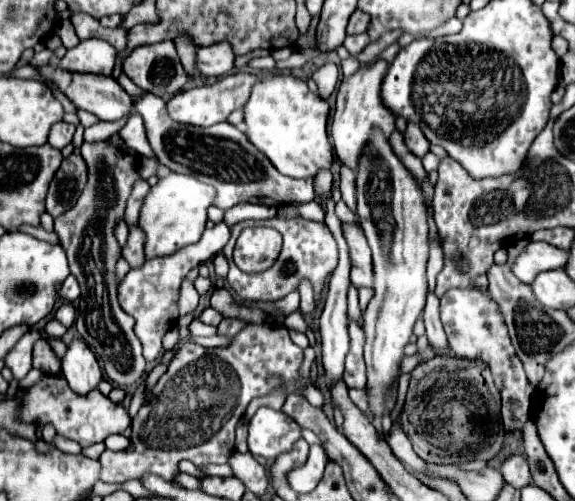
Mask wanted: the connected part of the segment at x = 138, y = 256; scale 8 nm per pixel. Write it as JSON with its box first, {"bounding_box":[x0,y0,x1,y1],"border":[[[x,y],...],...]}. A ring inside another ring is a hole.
{"bounding_box":[122,224,146,268],"border":[[[138,224],[130,226],[128,242],[126,242],[126,246],[122,248],[122,256],[130,262],[132,268],[134,268],[134,266],[140,266],[140,264],[144,262],[144,254],[142,254],[142,250],[144,250],[144,240],[146,240],[146,236],[144,236],[144,232],[140,230],[140,226],[138,226]]]}

